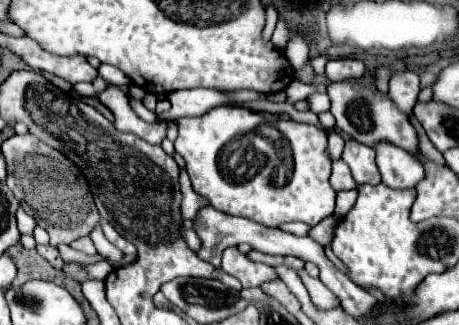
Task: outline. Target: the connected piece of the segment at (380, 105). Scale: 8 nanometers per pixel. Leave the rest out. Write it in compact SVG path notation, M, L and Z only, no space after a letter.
M358 79L350 81L338 81L328 87L330 95L330 113L336 117L336 127L342 129L344 133L352 135L358 143L374 147L378 141L390 141L408 153L418 151L418 135L408 117L390 101L388 95L382 95L374 85L362 85Z

